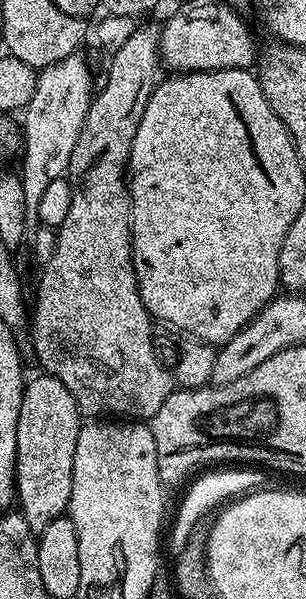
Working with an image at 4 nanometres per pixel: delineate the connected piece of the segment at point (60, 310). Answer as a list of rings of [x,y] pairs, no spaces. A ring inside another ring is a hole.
[[[137,24],[136,33],[126,39],[123,47],[118,47],[116,53],[111,54],[108,65],[108,78],[104,81],[104,86],[95,90],[92,98],[92,106],[86,115],[86,123],[82,127],[82,135],[78,135],[78,143],[74,143],[74,155],[70,155],[67,176],[72,177],[72,198],[68,201],[68,210],[64,213],[64,222],[58,225],[56,235],[56,246],[54,255],[39,270],[40,282],[36,285],[36,307],[30,311],[30,330],[32,329],[32,349],[36,352],[36,357],[40,360],[40,365],[45,374],[58,383],[64,384],[66,391],[74,395],[74,403],[79,407],[81,414],[88,419],[151,419],[166,403],[166,399],[174,391],[174,378],[167,364],[160,362],[160,357],[156,354],[156,345],[152,342],[152,325],[154,318],[148,313],[148,309],[142,303],[142,295],[138,291],[136,282],[136,272],[132,266],[132,198],[129,186],[126,184],[126,170],[128,168],[128,156],[134,143],[134,135],[138,131],[138,123],[142,119],[142,111],[146,111],[146,103],[150,99],[157,80],[156,67],[161,66],[160,60],[160,25]]]

